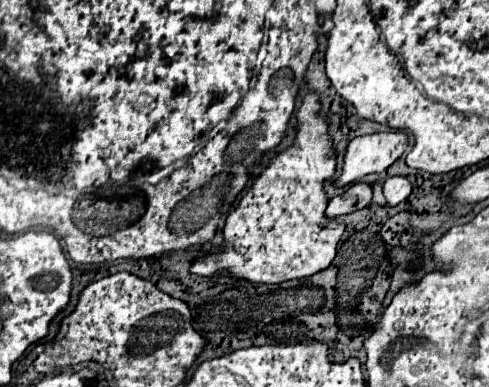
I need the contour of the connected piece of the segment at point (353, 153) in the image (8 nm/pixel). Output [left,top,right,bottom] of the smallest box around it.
[333,131,407,189]

